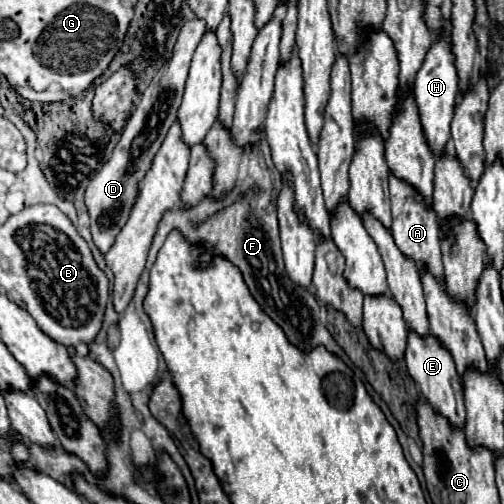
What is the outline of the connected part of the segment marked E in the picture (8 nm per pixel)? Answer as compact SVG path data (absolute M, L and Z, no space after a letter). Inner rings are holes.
M409 331L407 349L405 349L405 361L407 361L407 369L409 369L411 377L419 383L421 395L443 417L447 417L453 425L463 427L463 423L465 423L463 385L461 385L461 379L459 379L459 373L455 369L455 361L453 361L453 355L449 353L449 349L445 349L441 345L441 341L437 341L437 337L433 337L431 333L427 337L423 337L423 335L417 335L415 331Z

